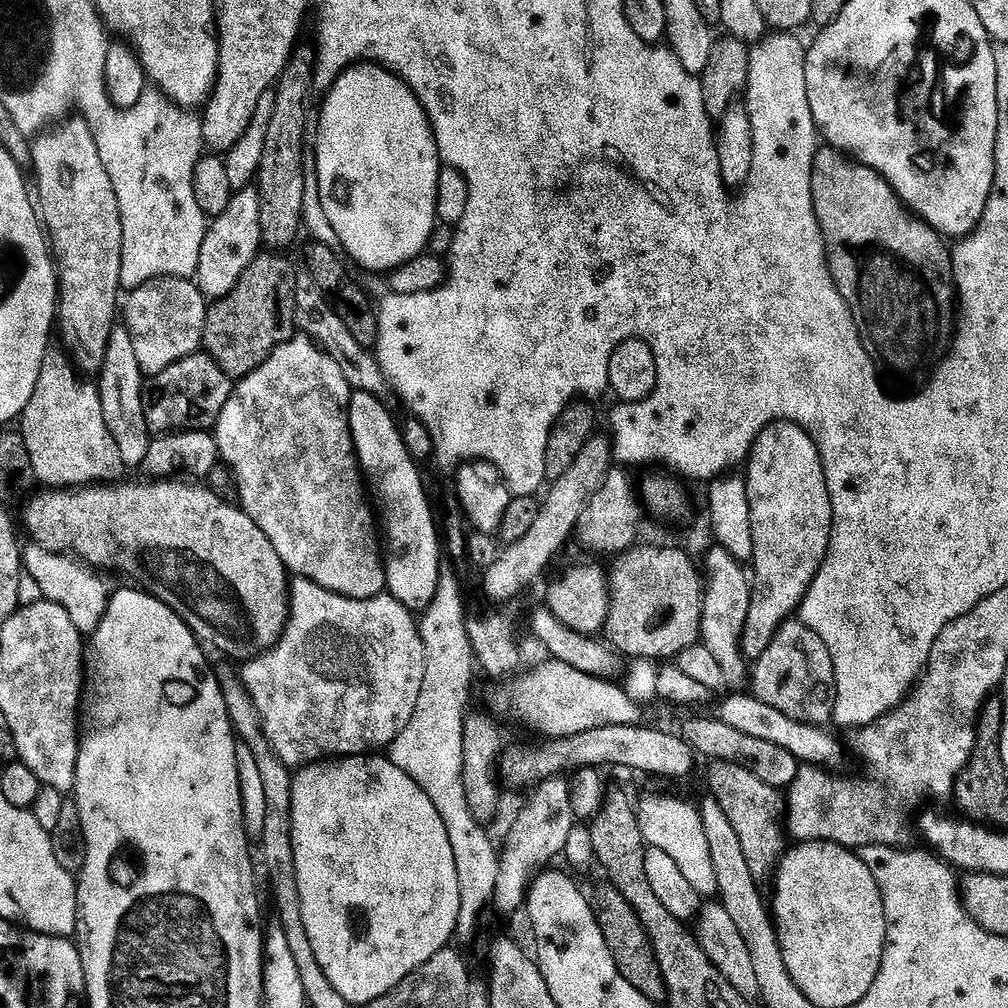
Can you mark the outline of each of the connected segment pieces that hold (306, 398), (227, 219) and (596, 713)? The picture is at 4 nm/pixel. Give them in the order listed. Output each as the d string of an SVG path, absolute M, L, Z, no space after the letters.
M293 335L291 340L278 345L272 353L233 387L232 396L226 402L222 414L216 419L214 425L214 437L216 439L219 459L224 460L226 467L232 471L236 479L236 488L240 491L239 507L246 515L270 538L270 546L278 550L284 567L289 573L297 577L313 580L318 586L326 590L336 592L339 596L345 596L351 600L372 600L375 596L385 595L386 574L382 559L382 540L378 535L378 521L374 515L373 505L366 495L366 480L362 475L359 460L357 460L356 443L352 441L352 427L348 424L348 404L352 401L353 388L351 388L339 370L334 359L316 343L305 335Z
M251 184L235 191L226 211L211 221L203 238L202 250L199 251L194 283L205 300L215 302L225 297L237 285L238 278L256 260L263 243L261 226L259 187Z
M553 658L548 662L533 672L517 675L509 688L494 693L493 706L504 716L517 716L544 738L578 735L598 727L635 725L640 720L637 701L628 698L623 687L615 688L616 684L607 679L592 677Z

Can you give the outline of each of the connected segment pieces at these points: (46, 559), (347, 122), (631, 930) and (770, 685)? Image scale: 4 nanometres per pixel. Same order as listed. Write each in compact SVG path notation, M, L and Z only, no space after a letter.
M32 542L23 549L22 568L27 579L29 576L40 587L39 595L45 600L53 600L55 604L61 604L66 614L70 614L70 622L74 622L74 626L78 626L82 634L96 631L108 609L110 588L99 580L100 576L88 564L62 552L51 552L44 549L42 545Z
M353 66L348 71L341 72L323 100L324 109L320 112L320 129L316 132L316 188L320 191L320 208L324 211L323 223L340 239L341 246L348 251L349 261L357 260L362 267L369 268L372 272L391 273L423 253L428 248L428 239L431 238L432 231L438 228L436 191L442 161L440 152L436 148L436 137L432 134L432 126L428 123L428 115L424 113L420 99L409 90L407 84L395 72L383 66Z
M601 883L601 888L596 888L590 892L590 903L592 913L596 916L598 926L602 930L602 938L606 938L606 946L626 982L642 994L653 1006L660 1006L668 999L668 991L662 978L662 970L658 966L658 958L652 949L652 939L646 934L638 914L630 906L628 897L623 896L617 888L611 884Z
M789 618L774 634L774 642L766 646L766 654L754 662L750 672L754 695L774 710L797 720L798 723L824 726L832 720L832 705L836 675L830 650L799 619Z

